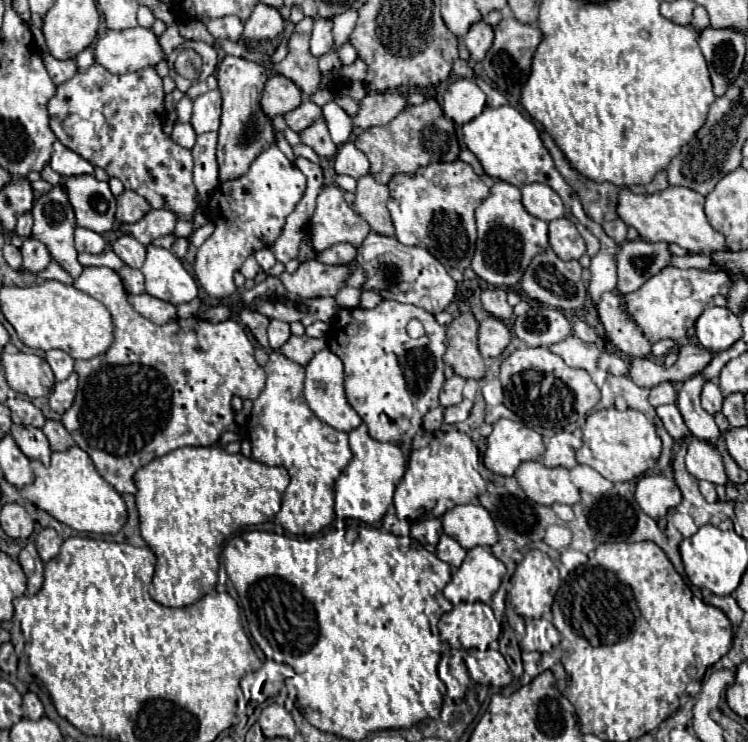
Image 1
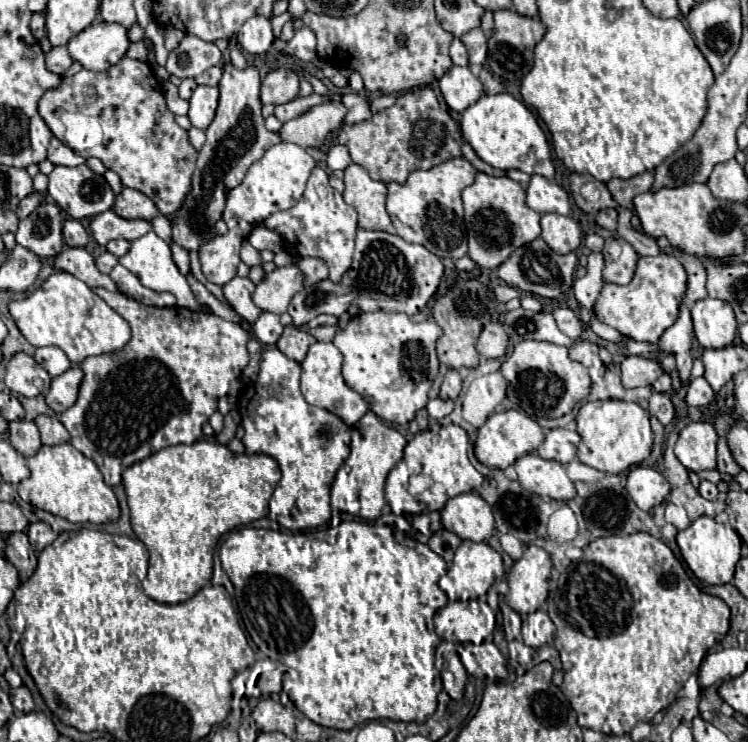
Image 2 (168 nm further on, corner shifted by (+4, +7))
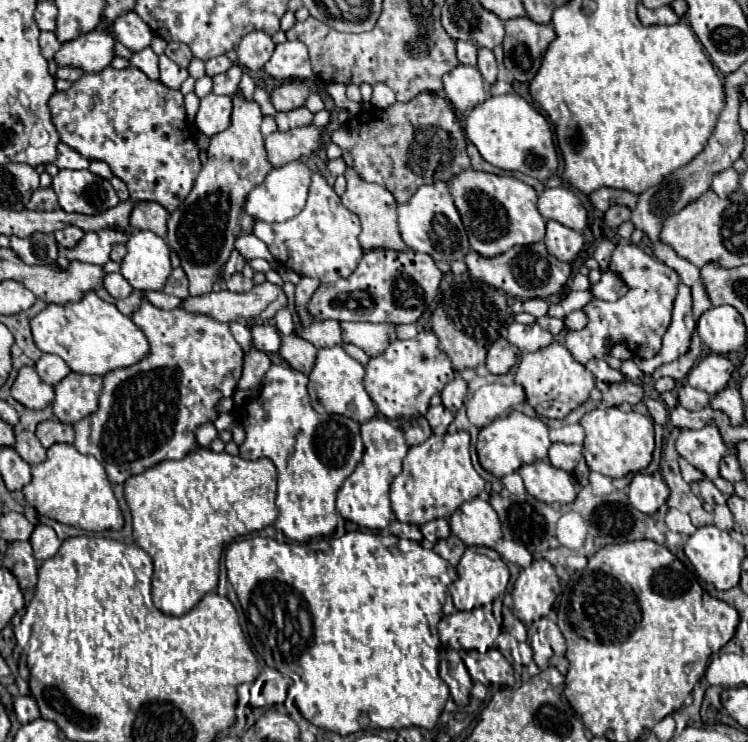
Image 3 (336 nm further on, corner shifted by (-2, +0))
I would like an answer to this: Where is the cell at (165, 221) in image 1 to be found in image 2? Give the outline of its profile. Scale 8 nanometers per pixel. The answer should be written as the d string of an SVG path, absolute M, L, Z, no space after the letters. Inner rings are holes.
M112 209L98 213L90 221L90 235L98 245L106 245L112 239L128 239L134 241L150 231L148 221L134 221L134 219L124 219L118 217Z

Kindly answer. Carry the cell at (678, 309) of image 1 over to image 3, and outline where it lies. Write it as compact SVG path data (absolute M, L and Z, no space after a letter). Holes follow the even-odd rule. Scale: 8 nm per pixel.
M618 244L610 260L610 270L622 276L622 280L628 284L628 292L616 302L592 300L584 306L584 312L590 318L588 326L580 332L568 330L566 334L566 348L580 364L586 364L592 358L604 358L608 344L624 344L634 356L652 358L660 352L662 336L672 320L672 304L680 284L680 278L672 268L656 262L650 254L634 244Z

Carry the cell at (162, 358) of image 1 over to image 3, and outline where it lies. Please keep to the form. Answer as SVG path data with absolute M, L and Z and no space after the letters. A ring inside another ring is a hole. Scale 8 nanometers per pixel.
M142 302L140 308L130 314L130 318L146 334L150 352L146 354L146 358L130 368L118 368L104 374L96 414L86 416L74 424L76 450L80 454L92 454L104 466L110 484L124 484L126 478L140 474L162 460L180 460L188 452L192 452L198 446L194 436L196 428L218 418L216 406L222 398L230 398L234 394L236 384L242 376L244 362L244 350L234 340L228 324L224 322L208 320L208 316L196 316L192 312L184 312L182 308L160 310L148 302Z

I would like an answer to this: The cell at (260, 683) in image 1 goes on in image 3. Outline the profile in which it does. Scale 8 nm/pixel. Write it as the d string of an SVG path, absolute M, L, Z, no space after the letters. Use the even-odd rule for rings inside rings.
M266 668L250 686L250 706L270 707L281 704L287 697L292 683L282 673L273 668Z

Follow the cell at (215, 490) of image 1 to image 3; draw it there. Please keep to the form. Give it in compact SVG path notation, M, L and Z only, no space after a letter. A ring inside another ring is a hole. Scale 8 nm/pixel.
M196 448L194 452L186 454L182 460L164 460L152 468L148 468L146 472L142 474L136 474L136 476L130 476L124 484L124 494L126 494L126 502L132 510L132 518L134 518L134 540L136 544L146 550L152 560L154 560L154 576L152 576L152 600L154 600L154 606L158 610L162 610L164 614L172 614L172 616L182 616L186 614L188 610L192 610L204 594L216 590L218 586L218 566L220 566L220 556L224 552L224 546L228 542L232 542L234 538L238 536L246 536L250 532L258 532L270 524L274 524L274 520L278 518L278 508L274 504L276 500L276 466L272 464L272 460L268 458L260 458L260 460L244 460L240 456L230 456L226 452L212 452L210 448Z

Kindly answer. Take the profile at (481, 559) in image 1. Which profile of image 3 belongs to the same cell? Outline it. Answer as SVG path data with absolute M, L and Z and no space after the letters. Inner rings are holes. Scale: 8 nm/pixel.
M466 548L462 560L458 564L458 580L448 586L454 606L459 611L470 611L479 606L492 604L496 596L500 596L508 586L508 566L500 558L500 554L492 548Z

